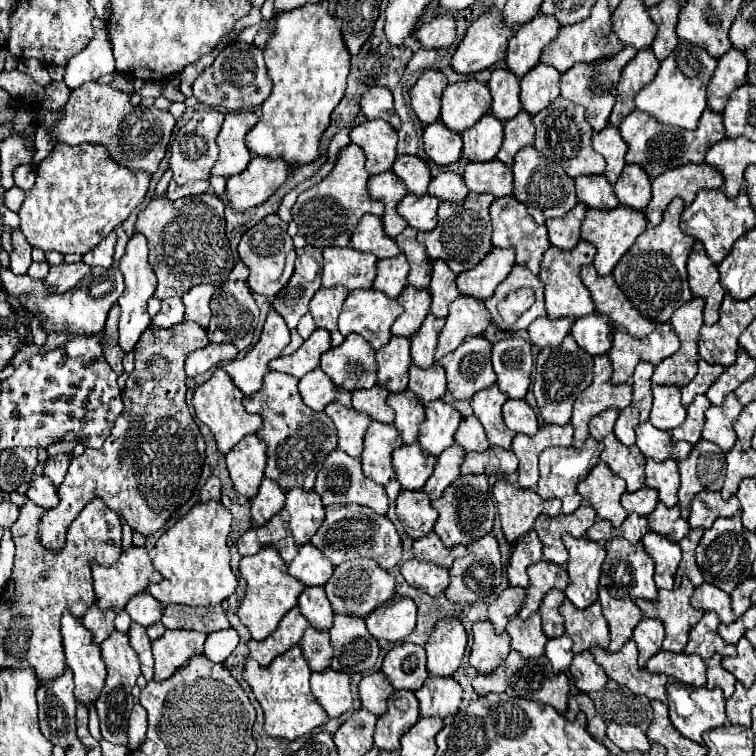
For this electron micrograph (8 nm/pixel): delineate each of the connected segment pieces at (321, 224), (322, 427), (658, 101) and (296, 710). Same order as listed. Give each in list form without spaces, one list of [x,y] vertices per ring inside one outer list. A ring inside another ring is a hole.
[[[348,144],[340,154],[332,168],[332,172],[312,186],[310,190],[302,192],[292,206],[292,220],[298,224],[298,234],[306,240],[306,244],[316,248],[326,246],[348,246],[350,236],[364,214],[382,216],[384,204],[372,200],[366,192],[368,172],[364,170],[364,152],[356,148],[356,144]]]
[[[268,372],[268,376],[264,376],[264,388],[254,396],[244,398],[244,408],[248,412],[258,412],[264,420],[264,426],[256,432],[256,436],[266,442],[266,478],[276,480],[284,492],[296,486],[302,490],[312,490],[320,470],[320,458],[336,448],[338,438],[332,420],[324,412],[314,412],[304,404],[298,392],[298,378]]]
[[[680,42],[676,50],[662,60],[656,78],[634,96],[634,104],[638,110],[650,114],[660,124],[678,126],[684,130],[694,130],[700,114],[706,108],[706,86],[714,74],[716,60],[704,52],[704,48],[696,48],[694,44]]]
[[[298,646],[272,660],[272,664],[266,668],[260,668],[256,662],[248,662],[244,670],[244,680],[250,684],[256,700],[264,710],[264,730],[270,736],[296,740],[328,722],[328,714],[312,696],[308,682],[310,668]]]

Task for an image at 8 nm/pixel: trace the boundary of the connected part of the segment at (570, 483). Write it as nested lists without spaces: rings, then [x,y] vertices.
[[[588,438],[588,442],[580,450],[576,450],[576,448],[548,448],[548,450],[544,450],[540,454],[540,480],[538,480],[536,492],[544,500],[548,500],[548,498],[562,500],[562,512],[572,514],[582,502],[582,496],[576,492],[576,484],[588,476],[592,466],[598,464],[600,452],[602,452],[602,448],[594,438]]]

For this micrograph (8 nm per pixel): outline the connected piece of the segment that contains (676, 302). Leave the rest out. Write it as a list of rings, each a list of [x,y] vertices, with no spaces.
[[[672,200],[672,204],[664,212],[662,222],[656,228],[648,228],[644,234],[640,234],[634,246],[620,258],[620,262],[612,272],[618,288],[626,294],[632,306],[644,318],[652,320],[656,326],[670,322],[674,310],[678,310],[682,304],[692,300],[686,278],[686,260],[694,240],[682,234],[682,230],[678,228],[682,210],[684,210],[684,202]]]

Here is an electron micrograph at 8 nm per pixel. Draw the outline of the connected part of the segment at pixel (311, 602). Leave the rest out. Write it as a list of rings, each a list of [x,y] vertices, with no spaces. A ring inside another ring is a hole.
[[[322,586],[304,588],[304,592],[298,598],[298,608],[314,628],[324,630],[324,632],[332,628],[334,612],[332,612],[332,606],[330,606]]]

